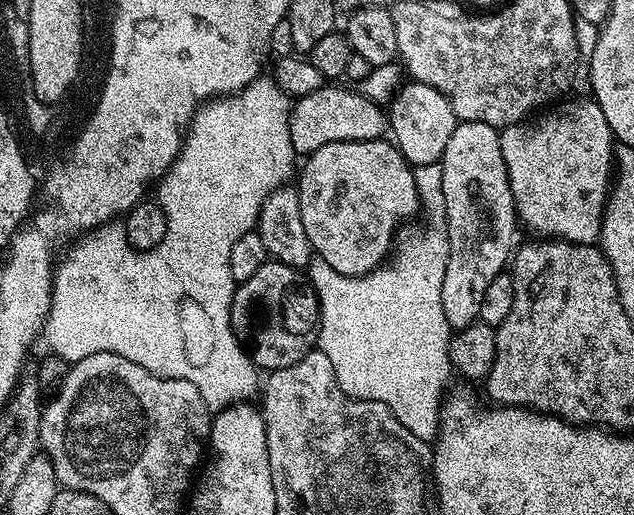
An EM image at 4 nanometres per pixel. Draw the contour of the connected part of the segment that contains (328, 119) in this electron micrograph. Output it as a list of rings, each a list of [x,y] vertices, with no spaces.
[[[328,83],[304,97],[297,98],[291,106],[289,133],[295,152],[307,155],[321,145],[336,141],[364,141],[381,138],[388,127],[388,117],[381,104],[373,102],[356,89]]]

